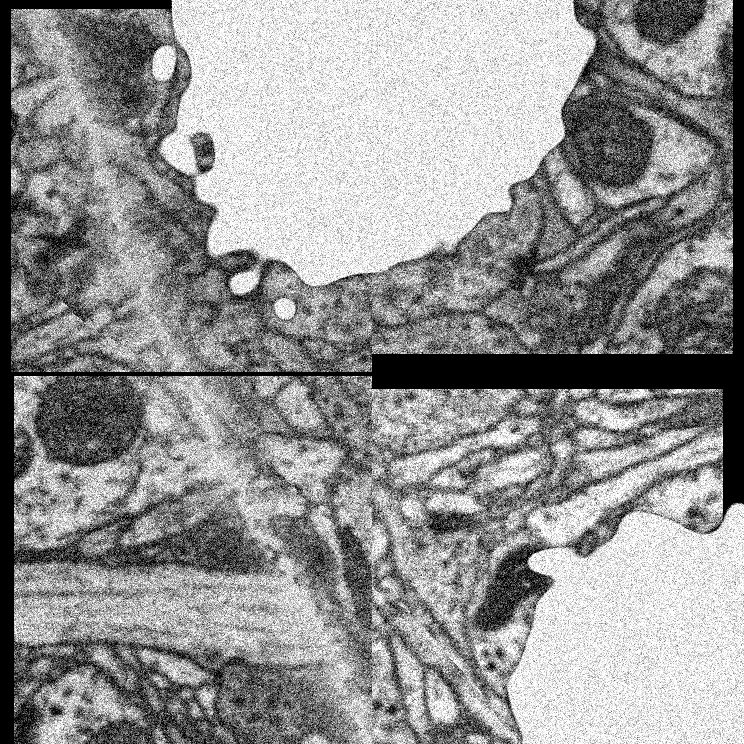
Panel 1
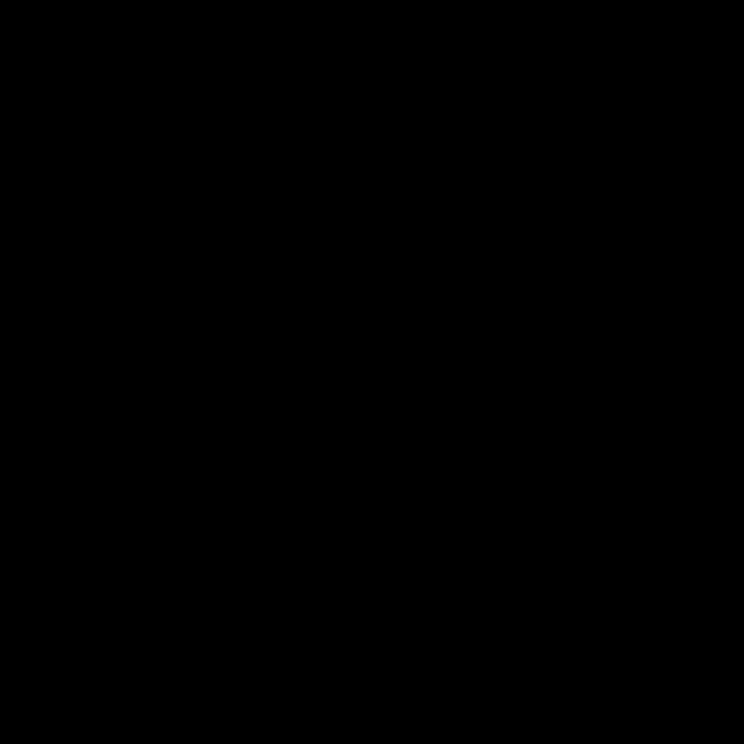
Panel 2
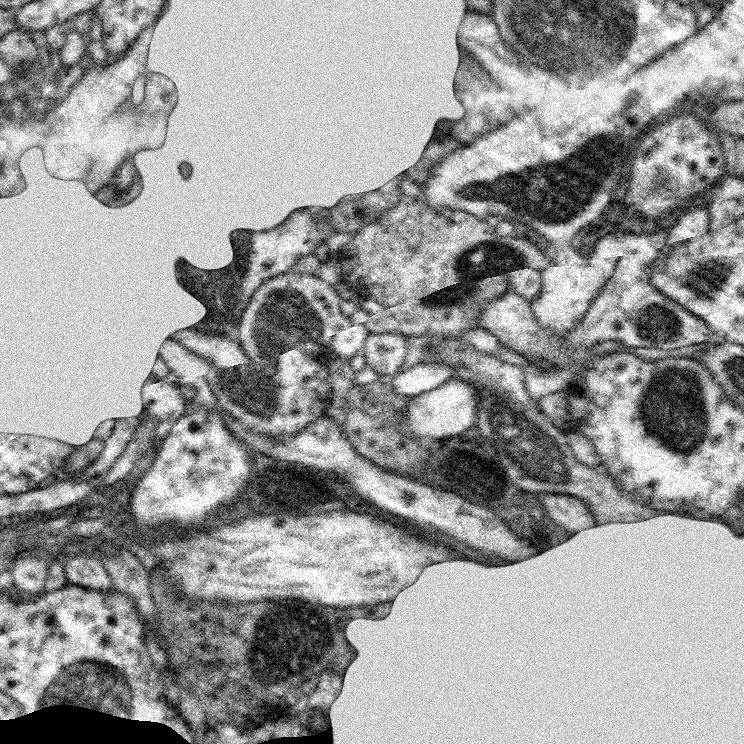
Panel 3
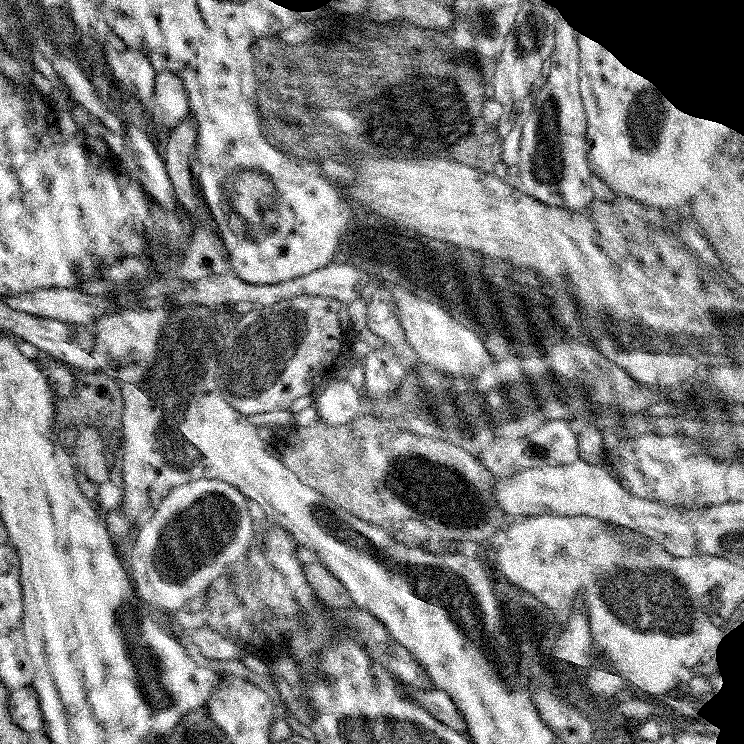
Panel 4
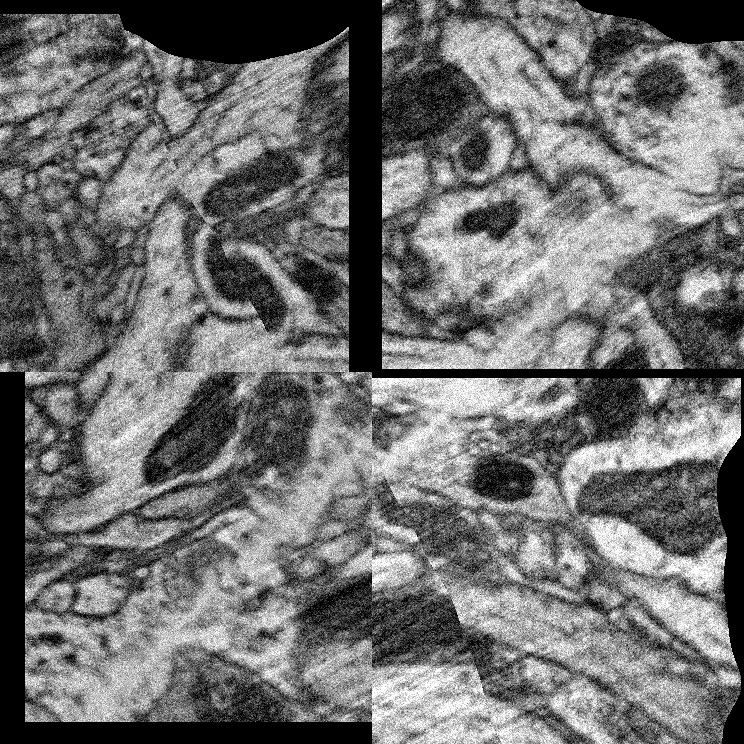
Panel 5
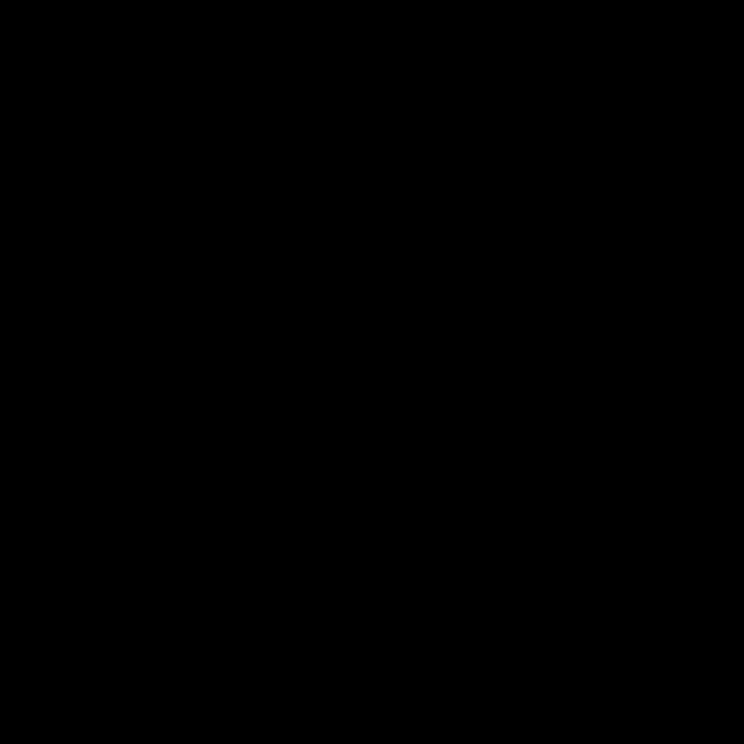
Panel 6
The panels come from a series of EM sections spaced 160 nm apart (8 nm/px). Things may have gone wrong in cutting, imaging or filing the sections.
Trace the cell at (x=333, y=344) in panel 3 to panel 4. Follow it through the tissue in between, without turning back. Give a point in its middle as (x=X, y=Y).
(x=339, y=402)

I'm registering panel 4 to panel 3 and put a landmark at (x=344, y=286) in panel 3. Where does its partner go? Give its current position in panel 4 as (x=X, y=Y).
(x=280, y=411)

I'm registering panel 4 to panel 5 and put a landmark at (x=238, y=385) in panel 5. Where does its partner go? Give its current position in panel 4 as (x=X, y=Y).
(x=201, y=378)

